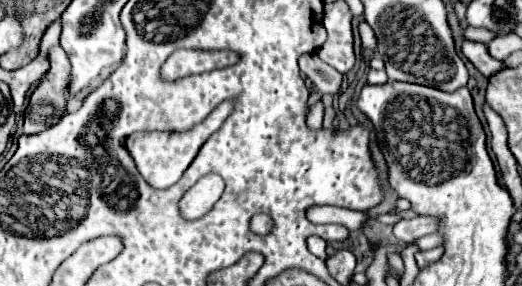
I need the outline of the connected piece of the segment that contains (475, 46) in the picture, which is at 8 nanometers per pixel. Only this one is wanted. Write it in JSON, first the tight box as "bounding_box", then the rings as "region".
{"bounding_box":[462,41,506,77],"region":[[[464,41],[462,45],[462,53],[466,55],[466,59],[484,75],[484,77],[492,77],[494,73],[502,71],[506,65],[498,59],[494,59],[488,53],[488,45],[486,43],[478,43],[478,41]]]}

